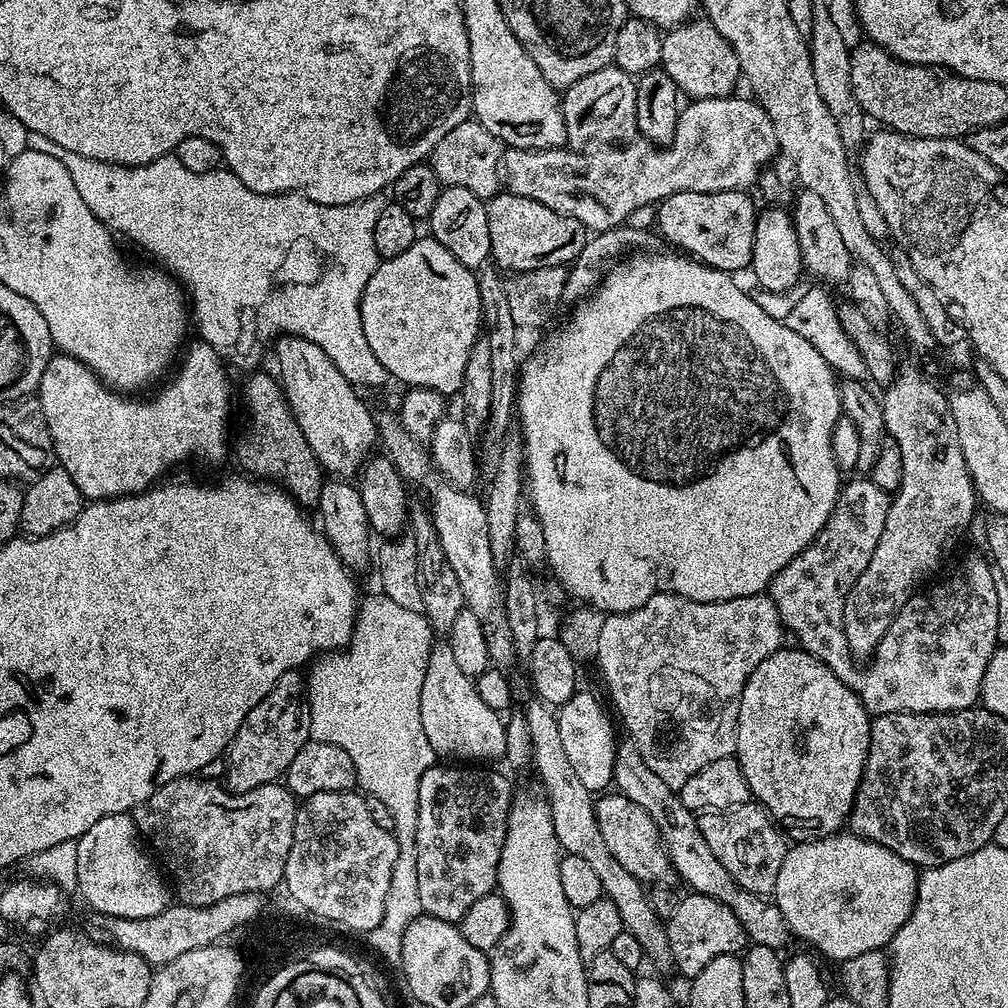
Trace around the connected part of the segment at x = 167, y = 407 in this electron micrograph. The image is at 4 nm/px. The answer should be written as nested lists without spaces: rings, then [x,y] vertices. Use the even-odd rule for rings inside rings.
[[[197,339],[195,343],[189,343],[183,349],[175,369],[176,377],[172,381],[169,379],[161,392],[153,391],[149,400],[136,400],[140,398],[109,388],[82,361],[72,356],[56,354],[49,360],[38,389],[40,408],[44,411],[42,420],[50,430],[52,450],[59,467],[74,478],[74,486],[78,486],[85,501],[114,500],[117,496],[134,496],[137,492],[144,492],[161,478],[167,477],[175,464],[191,456],[197,456],[200,460],[220,460],[227,452],[229,455],[228,415],[232,412],[229,369],[205,340]]]

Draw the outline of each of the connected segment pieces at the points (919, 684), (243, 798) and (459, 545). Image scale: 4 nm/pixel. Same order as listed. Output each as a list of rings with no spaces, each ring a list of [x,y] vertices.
[[[856,478],[860,480],[852,480],[843,485],[840,490],[840,497],[836,499],[834,510],[830,514],[830,518],[826,522],[826,526],[822,526],[822,530],[812,539],[810,546],[806,546],[806,550],[802,550],[790,561],[781,572],[778,573],[772,583],[768,585],[767,595],[772,597],[774,606],[778,606],[778,614],[780,622],[784,625],[789,633],[796,635],[795,643],[799,645],[805,652],[809,652],[814,658],[818,658],[828,667],[830,671],[843,684],[850,686],[850,690],[854,690],[860,700],[864,703],[864,707],[869,713],[879,714],[881,712],[956,712],[960,708],[971,708],[980,700],[980,687],[982,686],[982,678],[986,674],[986,666],[990,662],[990,658],[994,655],[1000,644],[998,638],[998,594],[994,590],[993,567],[991,563],[983,555],[972,556],[969,560],[964,560],[956,568],[953,576],[945,578],[941,584],[933,586],[929,592],[923,590],[917,591],[911,598],[907,600],[900,608],[900,612],[894,618],[894,622],[886,630],[886,634],[882,638],[882,642],[876,647],[875,656],[867,661],[868,669],[860,672],[857,661],[852,655],[850,646],[844,641],[844,607],[846,606],[846,598],[850,594],[850,590],[854,586],[856,579],[862,574],[862,570],[866,570],[866,562],[870,562],[870,554],[874,554],[874,546],[878,546],[878,538],[882,538],[882,526],[886,522],[886,514],[890,503],[889,493],[877,486],[870,478]]]
[[[196,774],[174,778],[174,782],[166,782],[166,786],[154,790],[146,802],[137,804],[134,809],[141,837],[150,848],[152,843],[151,851],[158,860],[160,855],[159,863],[166,872],[168,867],[167,875],[177,880],[174,892],[180,895],[177,896],[179,903],[209,908],[214,902],[222,902],[230,895],[243,892],[268,894],[275,884],[279,885],[284,879],[290,842],[294,842],[297,797],[280,782],[258,786],[249,792],[229,792],[223,783],[215,784],[212,780],[200,778]]]
[[[440,482],[440,485],[432,492],[432,525],[438,534],[438,542],[442,546],[442,552],[446,554],[446,560],[450,562],[450,568],[454,574],[458,574],[458,586],[462,586],[464,603],[468,609],[478,617],[486,626],[488,637],[488,659],[497,668],[505,670],[511,669],[511,664],[517,663],[514,642],[511,640],[510,630],[504,620],[504,610],[502,607],[502,576],[498,571],[498,565],[494,554],[490,550],[490,530],[486,524],[485,501],[476,496],[471,496],[471,491],[454,488],[447,482]]]

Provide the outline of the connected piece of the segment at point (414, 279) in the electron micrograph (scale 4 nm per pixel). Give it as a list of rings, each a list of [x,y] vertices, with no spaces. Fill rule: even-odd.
[[[417,238],[410,250],[402,250],[389,260],[381,260],[374,270],[360,303],[362,330],[370,350],[382,366],[386,366],[393,381],[401,380],[408,388],[432,388],[436,392],[459,393],[464,387],[466,362],[476,340],[482,336],[479,282],[477,273],[462,266],[446,246],[431,238]]]

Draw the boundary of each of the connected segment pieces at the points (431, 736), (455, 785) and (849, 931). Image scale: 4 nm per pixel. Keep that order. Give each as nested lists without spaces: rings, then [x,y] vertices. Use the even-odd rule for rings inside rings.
[[[435,639],[431,646],[431,652],[427,658],[426,670],[423,674],[422,691],[419,699],[419,714],[422,719],[422,730],[430,741],[430,746],[439,757],[455,760],[460,758],[462,762],[486,762],[488,758],[501,759],[505,752],[506,736],[505,721],[496,711],[491,710],[478,694],[475,681],[459,669],[455,661],[454,652],[447,639]]]
[[[437,762],[422,774],[422,782],[418,782],[418,834],[416,835],[417,872],[418,872],[418,895],[421,899],[421,910],[423,915],[433,916],[444,920],[447,924],[456,924],[464,916],[466,910],[478,902],[478,898],[493,895],[496,888],[496,875],[498,874],[498,862],[502,858],[502,846],[508,833],[508,810],[512,805],[514,787],[500,772],[491,772],[488,766],[458,766],[462,768],[451,768],[448,762]]]
[[[851,834],[800,843],[804,844],[789,847],[774,893],[789,929],[835,962],[891,945],[916,905],[918,872],[914,865],[878,842]]]

